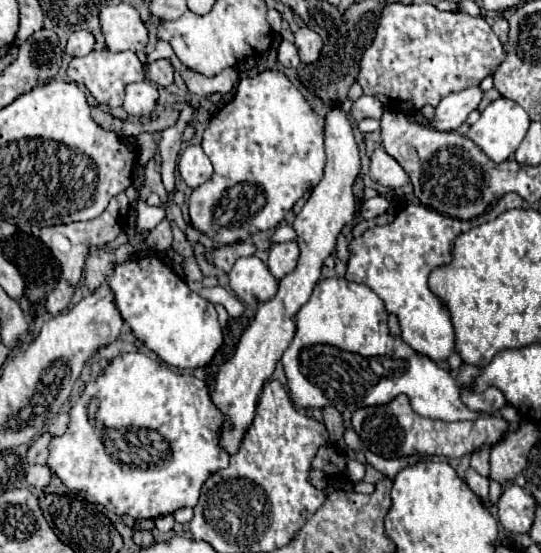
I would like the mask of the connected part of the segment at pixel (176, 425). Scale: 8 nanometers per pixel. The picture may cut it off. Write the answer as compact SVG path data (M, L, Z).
M125 353L119 355L119 361L115 363L115 359L109 361L109 365L103 369L101 375L97 375L93 381L89 381L81 393L81 397L77 399L77 403L71 407L69 411L69 427L61 437L53 437L51 445L49 445L49 459L47 459L47 467L63 481L63 485L71 491L85 493L87 500L93 500L94 503L103 505L105 509L113 511L117 517L131 517L131 519L157 519L163 515L171 515L177 509L183 507L195 507L197 499L199 499L199 491L205 483L205 479L209 479L209 475L225 469L229 465L229 453L221 447L219 439L221 439L221 429L225 425L227 417L223 415L221 409L215 407L215 403L209 397L209 389L205 385L205 381L193 377L193 375L185 375L185 373L175 373L171 371L163 361L157 359L149 359L143 353Z

